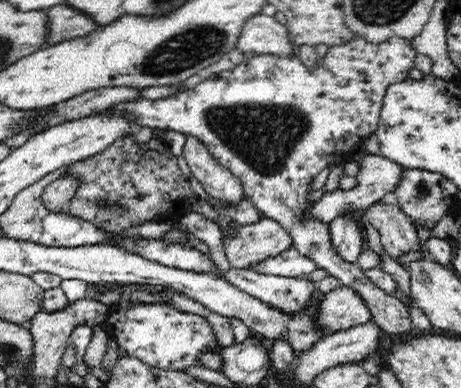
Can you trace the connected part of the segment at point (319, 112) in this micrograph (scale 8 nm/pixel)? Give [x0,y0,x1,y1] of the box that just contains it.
[89,34,419,338]

